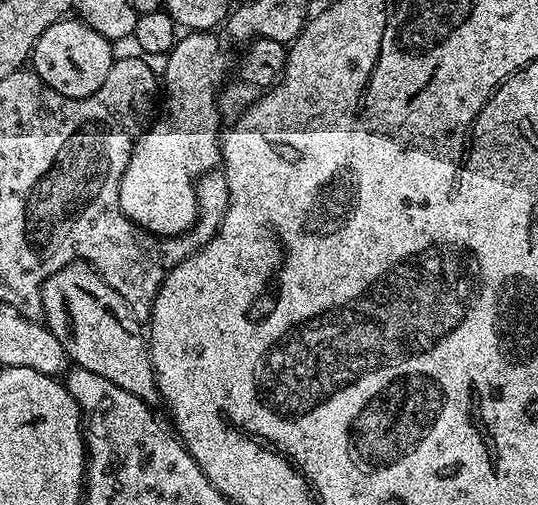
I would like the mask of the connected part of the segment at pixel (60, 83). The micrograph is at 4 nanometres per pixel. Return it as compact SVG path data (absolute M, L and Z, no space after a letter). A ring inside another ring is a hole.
M80 18L56 20L35 42L31 53L31 68L51 90L67 98L87 98L103 86L103 78L113 65L113 45L103 34L91 30Z

